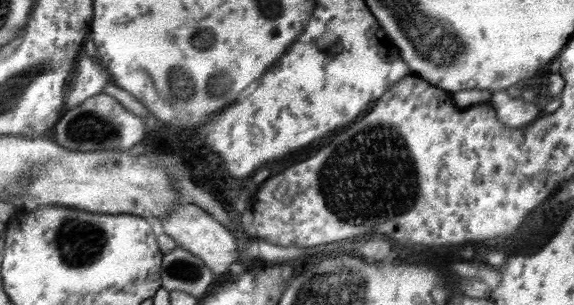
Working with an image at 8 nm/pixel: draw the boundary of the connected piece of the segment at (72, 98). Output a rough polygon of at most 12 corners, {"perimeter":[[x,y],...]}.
{"perimeter":[[80,52],[65,92],[65,110],[102,93],[110,74]]}

